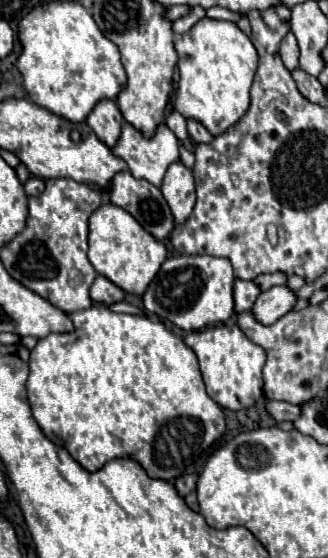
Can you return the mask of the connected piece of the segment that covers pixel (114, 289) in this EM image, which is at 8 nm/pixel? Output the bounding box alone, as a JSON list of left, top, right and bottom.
[90,275,126,305]

